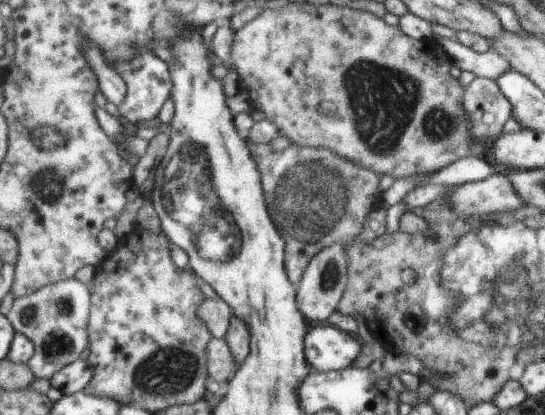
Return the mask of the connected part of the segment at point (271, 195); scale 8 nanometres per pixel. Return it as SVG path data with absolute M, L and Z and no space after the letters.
M290 143L281 151L271 151L267 145L253 146L269 209L273 207L273 215L277 215L277 227L289 235L289 241L285 241L289 250L286 260L289 279L299 283L303 271L307 269L307 262L311 262L318 251L331 247L333 243L357 239L368 215L381 204L382 175L369 171L368 167L357 167L357 164L341 159L341 156L322 147L310 148Z

